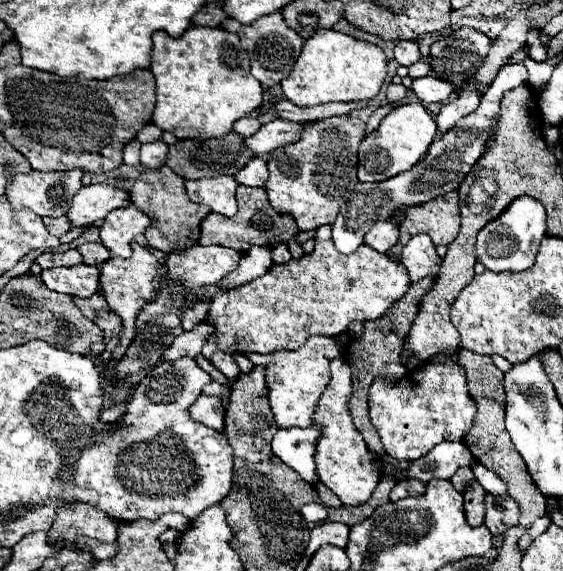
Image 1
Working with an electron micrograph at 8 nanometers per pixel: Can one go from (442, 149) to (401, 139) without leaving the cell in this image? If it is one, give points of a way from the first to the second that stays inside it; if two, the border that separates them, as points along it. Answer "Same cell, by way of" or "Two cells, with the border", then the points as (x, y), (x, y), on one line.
Two cells, with the border (359, 182), (385, 181), (404, 171), (409, 171), (418, 161), (422, 160), (422, 157), (428, 152), (430, 145), (438, 138), (438, 135)

